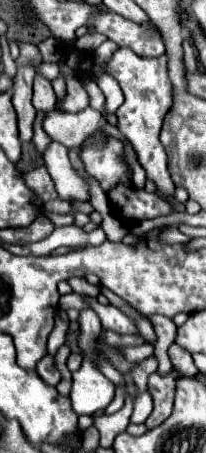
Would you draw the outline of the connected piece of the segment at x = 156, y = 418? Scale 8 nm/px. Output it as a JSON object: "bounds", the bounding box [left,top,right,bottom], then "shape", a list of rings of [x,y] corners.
{"bounds":[147,370,183,428],"shape":[[[171,370],[169,374],[161,376],[159,372],[153,372],[149,376],[149,394],[153,398],[153,414],[147,418],[147,428],[159,426],[163,420],[171,416],[173,410],[173,394],[175,394],[175,380],[183,374],[179,370]]]}

